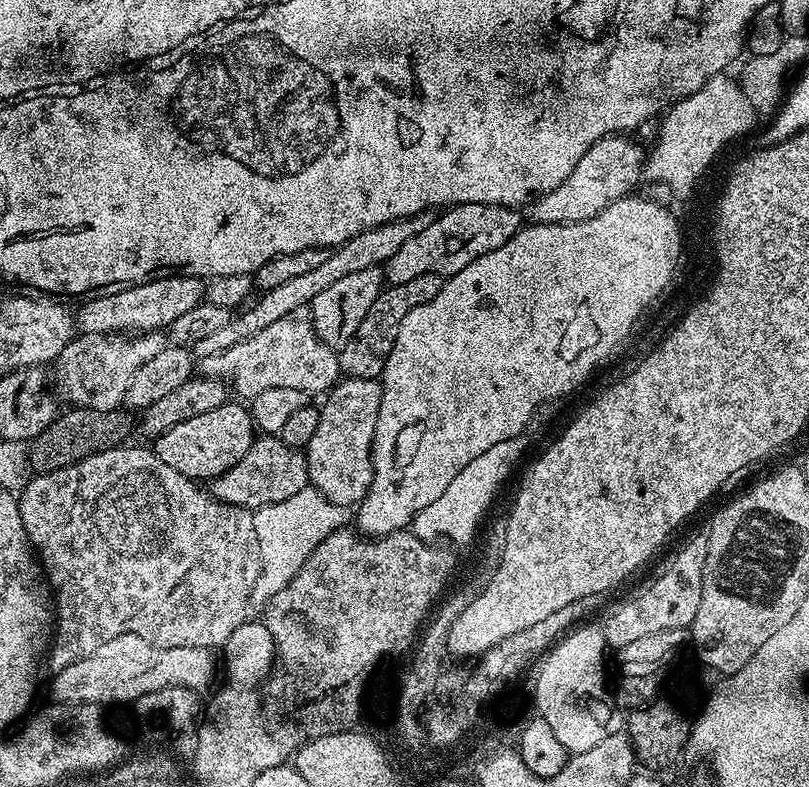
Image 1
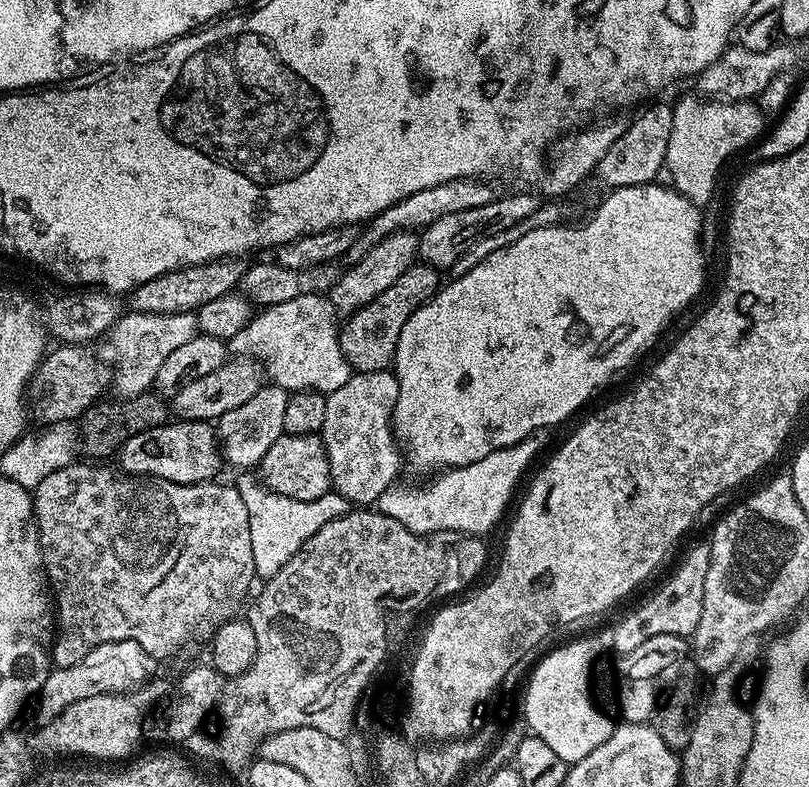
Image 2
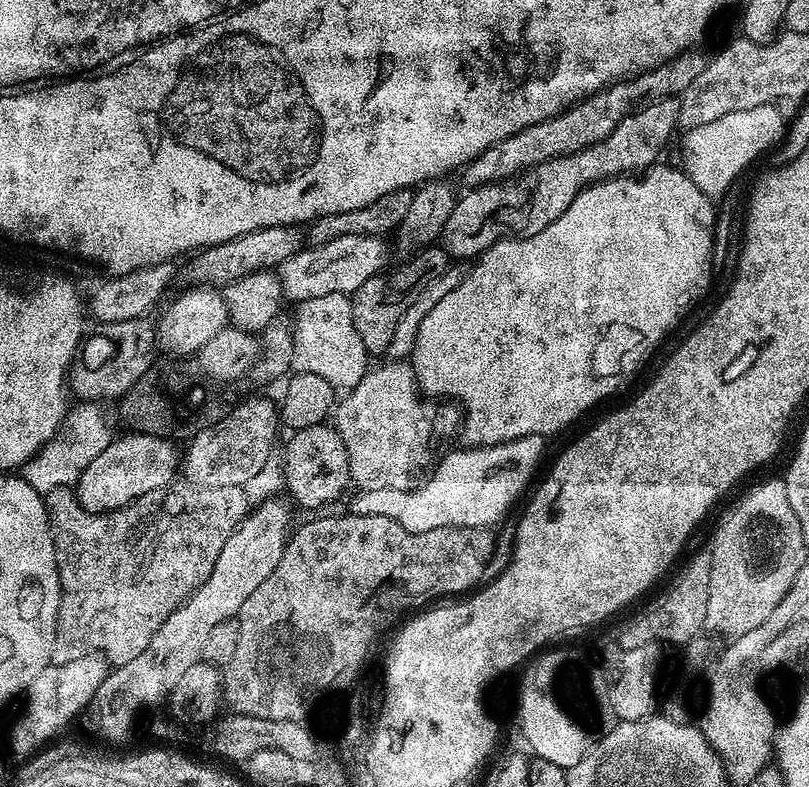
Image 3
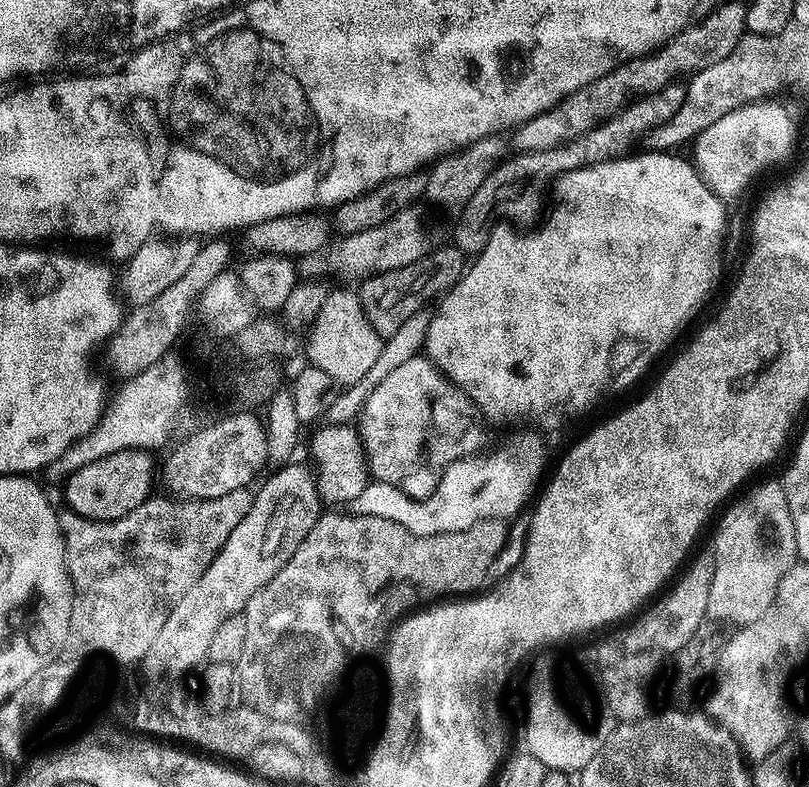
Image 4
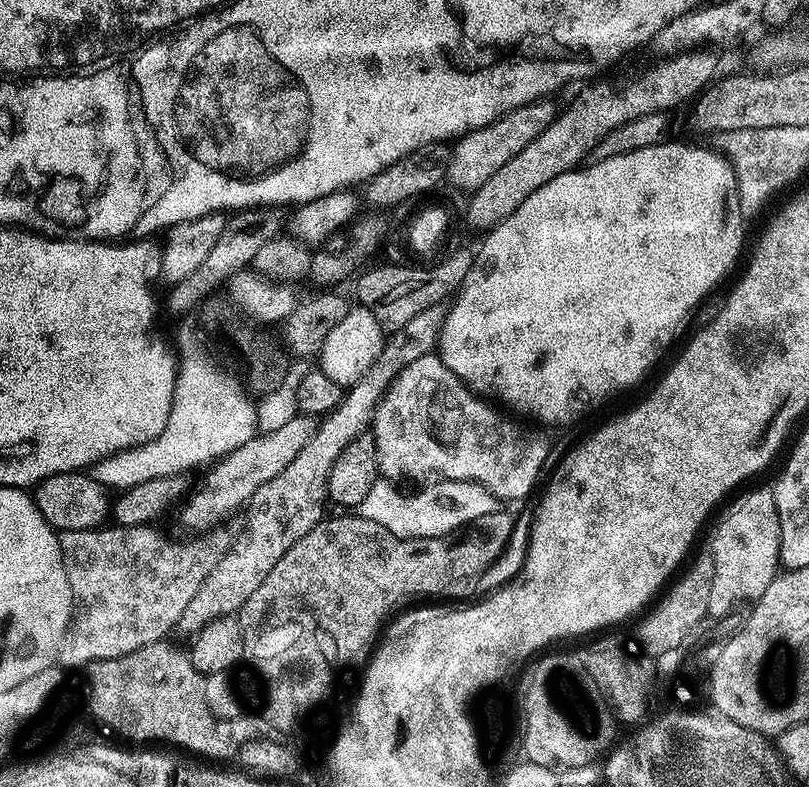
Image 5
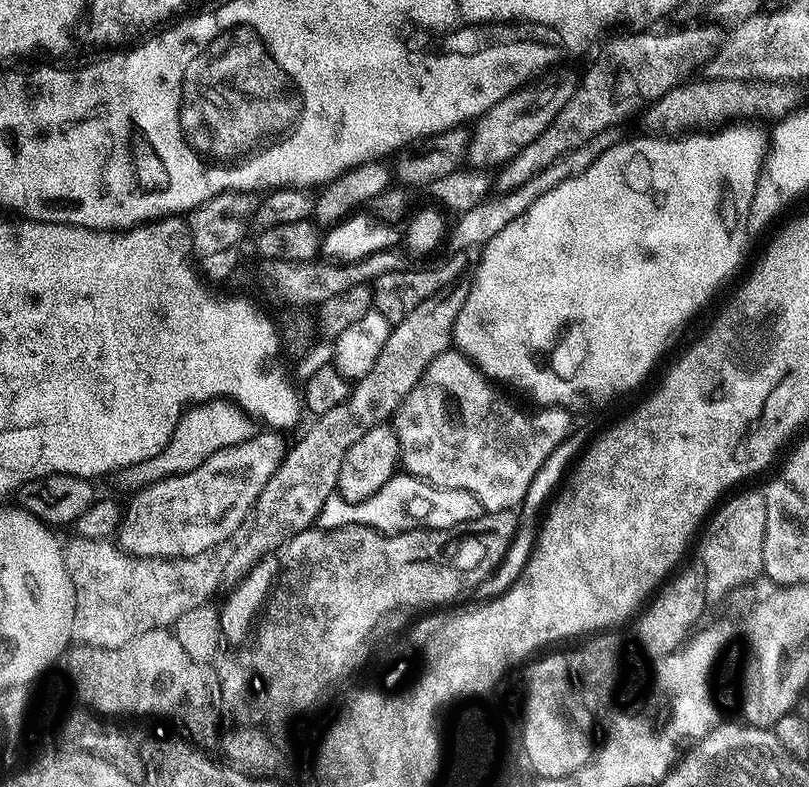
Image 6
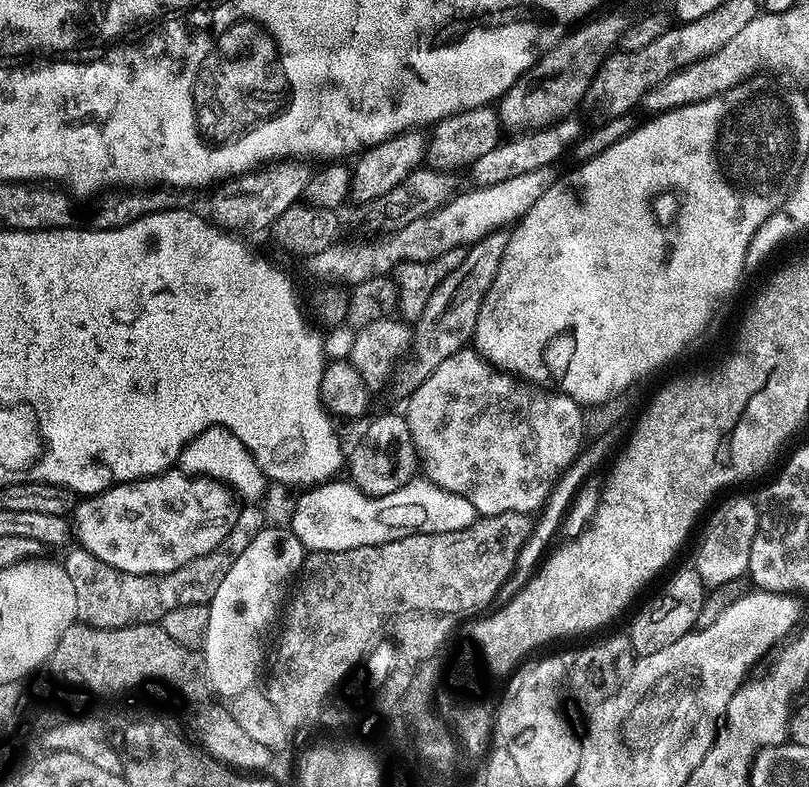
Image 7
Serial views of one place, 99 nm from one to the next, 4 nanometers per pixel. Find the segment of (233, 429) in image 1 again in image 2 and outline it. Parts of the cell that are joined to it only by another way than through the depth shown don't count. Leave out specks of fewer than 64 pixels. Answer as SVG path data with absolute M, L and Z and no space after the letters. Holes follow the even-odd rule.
M173 419L171 422L134 434L118 451L121 473L153 476L175 484L207 484L215 481L222 465L217 433L209 421Z

